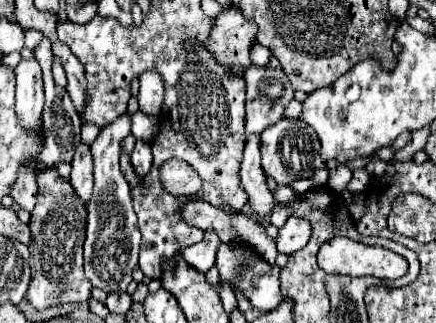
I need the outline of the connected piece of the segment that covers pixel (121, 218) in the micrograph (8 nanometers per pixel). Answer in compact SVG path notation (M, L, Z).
M122 114L108 126L104 126L90 146L94 158L94 194L92 200L86 204L88 226L84 240L84 272L92 286L102 288L104 292L126 290L132 282L132 270L138 264L140 230L132 208L130 186L120 172L122 140L130 136L130 128L130 114Z

